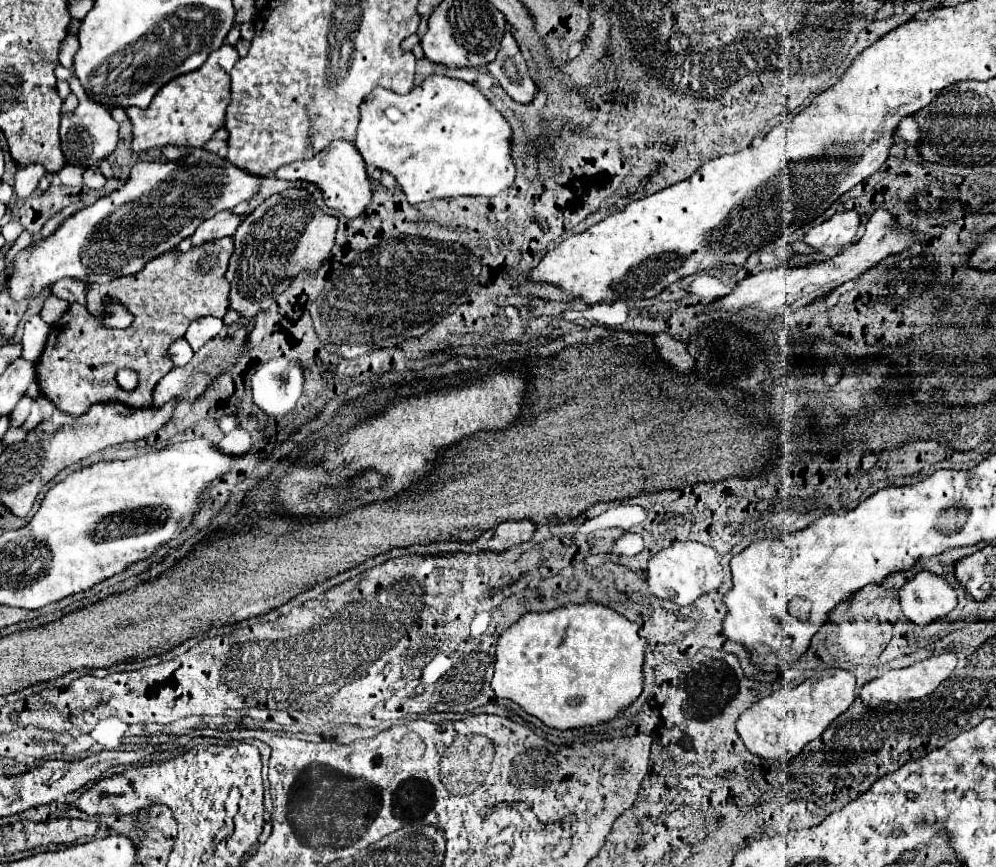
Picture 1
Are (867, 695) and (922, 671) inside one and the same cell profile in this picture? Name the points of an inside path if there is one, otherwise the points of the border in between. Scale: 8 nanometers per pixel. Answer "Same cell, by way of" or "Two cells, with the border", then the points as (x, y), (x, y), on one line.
Same cell, by way of (866, 692)

